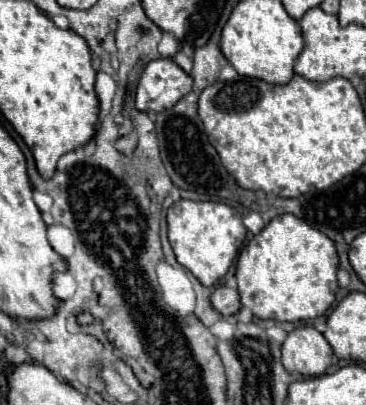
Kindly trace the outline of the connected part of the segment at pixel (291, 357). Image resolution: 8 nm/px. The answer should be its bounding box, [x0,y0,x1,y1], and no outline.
[282,325,332,375]

